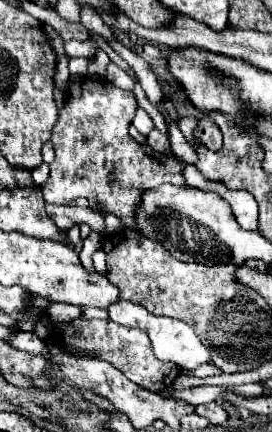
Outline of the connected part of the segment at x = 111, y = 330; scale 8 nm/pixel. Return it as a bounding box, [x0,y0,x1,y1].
[55,318,179,392]

